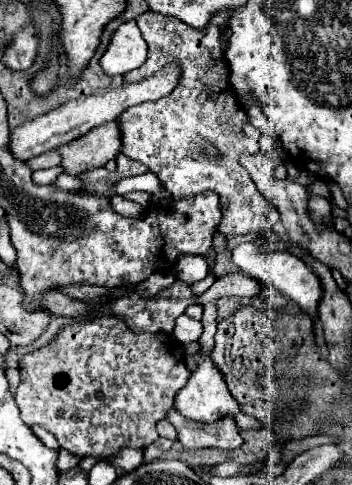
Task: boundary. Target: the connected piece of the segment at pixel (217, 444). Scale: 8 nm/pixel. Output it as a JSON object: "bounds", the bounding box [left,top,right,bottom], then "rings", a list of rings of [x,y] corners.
{"bounds":[166,408,242,448],"rings":[[[170,408],[166,420],[178,430],[178,440],[186,448],[238,448],[242,444],[238,428],[231,417],[211,424],[190,422]]]}

